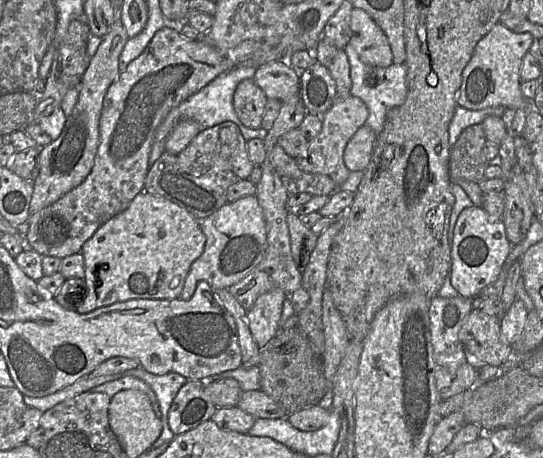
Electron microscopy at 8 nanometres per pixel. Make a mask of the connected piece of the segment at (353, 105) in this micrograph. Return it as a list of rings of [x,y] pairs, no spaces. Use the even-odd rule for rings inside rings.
[[[357,97],[337,98],[331,107],[321,116],[322,129],[308,142],[306,152],[296,158],[297,166],[306,173],[327,175],[334,180],[339,189],[347,180],[350,171],[344,163],[344,151],[347,143],[357,130],[365,125],[369,112],[366,105]]]

